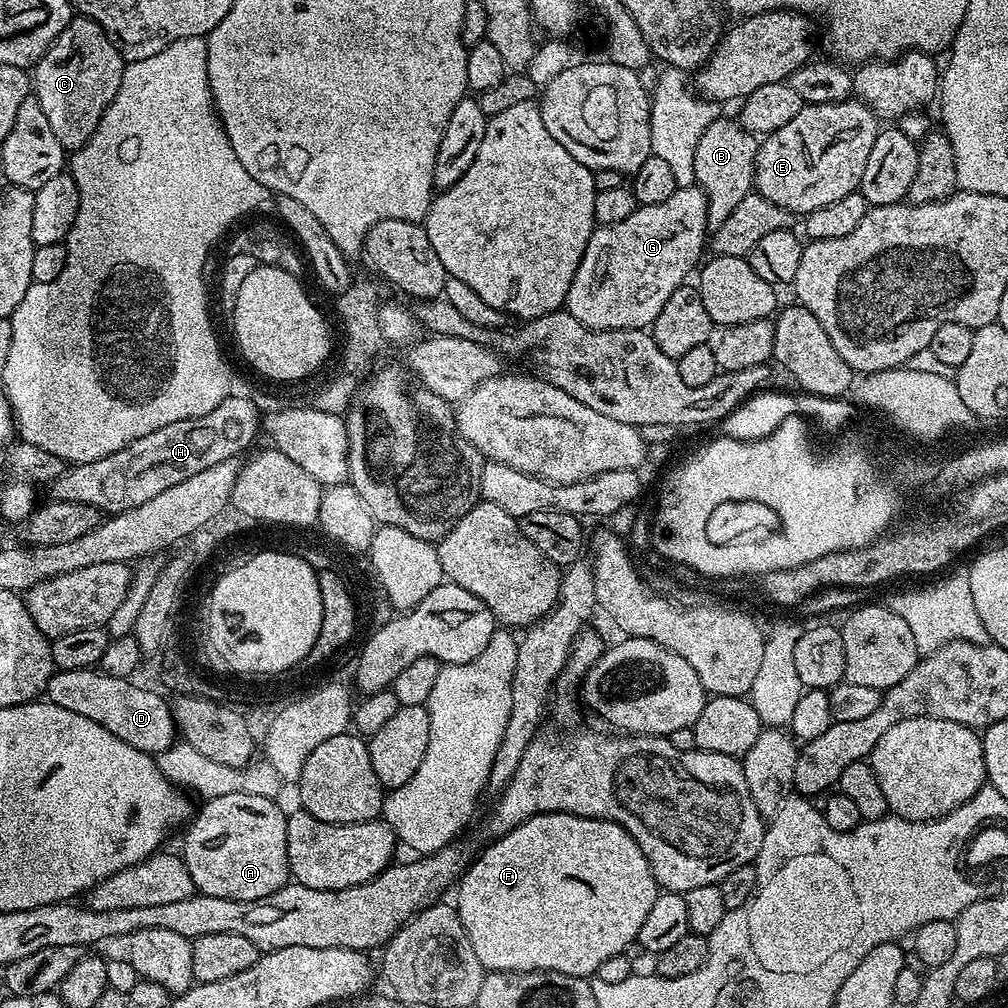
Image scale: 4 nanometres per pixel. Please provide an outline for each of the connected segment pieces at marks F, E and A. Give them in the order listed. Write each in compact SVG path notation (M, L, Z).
M565 812L538 814L489 844L492 845L477 860L475 857L460 877L460 893L457 894L456 900L454 899L454 907L459 912L462 926L470 938L470 946L474 946L478 962L482 962L488 972L561 972L571 976L591 977L598 970L598 966L606 962L606 958L621 955L624 948L635 940L638 930L642 930L642 921L646 918L650 906L654 906L654 898L658 895L658 885L646 854L642 854L638 842L630 838L625 828L609 820L586 818Z
M849 98L837 104L805 104L791 122L759 141L755 191L793 214L830 206L830 202L838 202L838 198L846 198L846 194L859 189L877 131L878 117L858 99Z
M232 793L222 797L205 799L201 808L191 817L184 836L182 855L190 878L201 896L234 898L235 900L257 900L274 894L289 883L288 855L286 854L285 809L280 809L275 799L259 797L257 794Z

